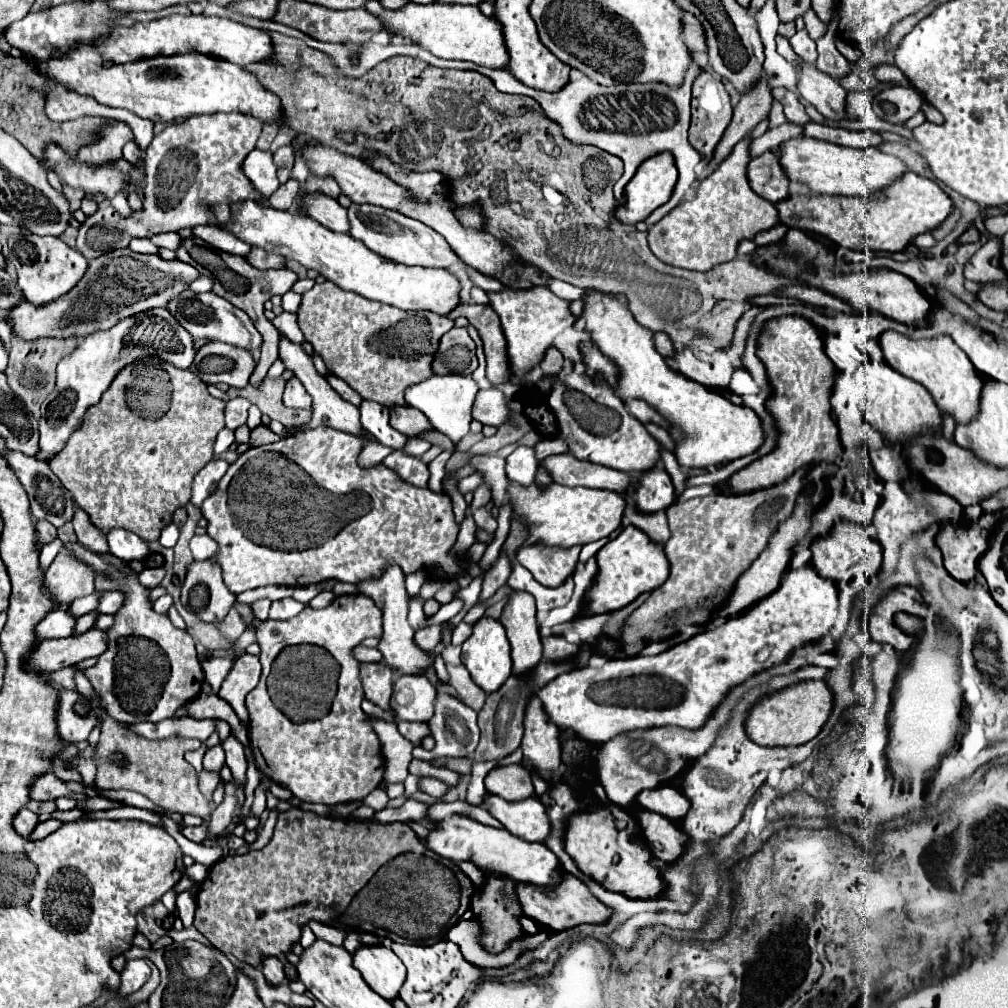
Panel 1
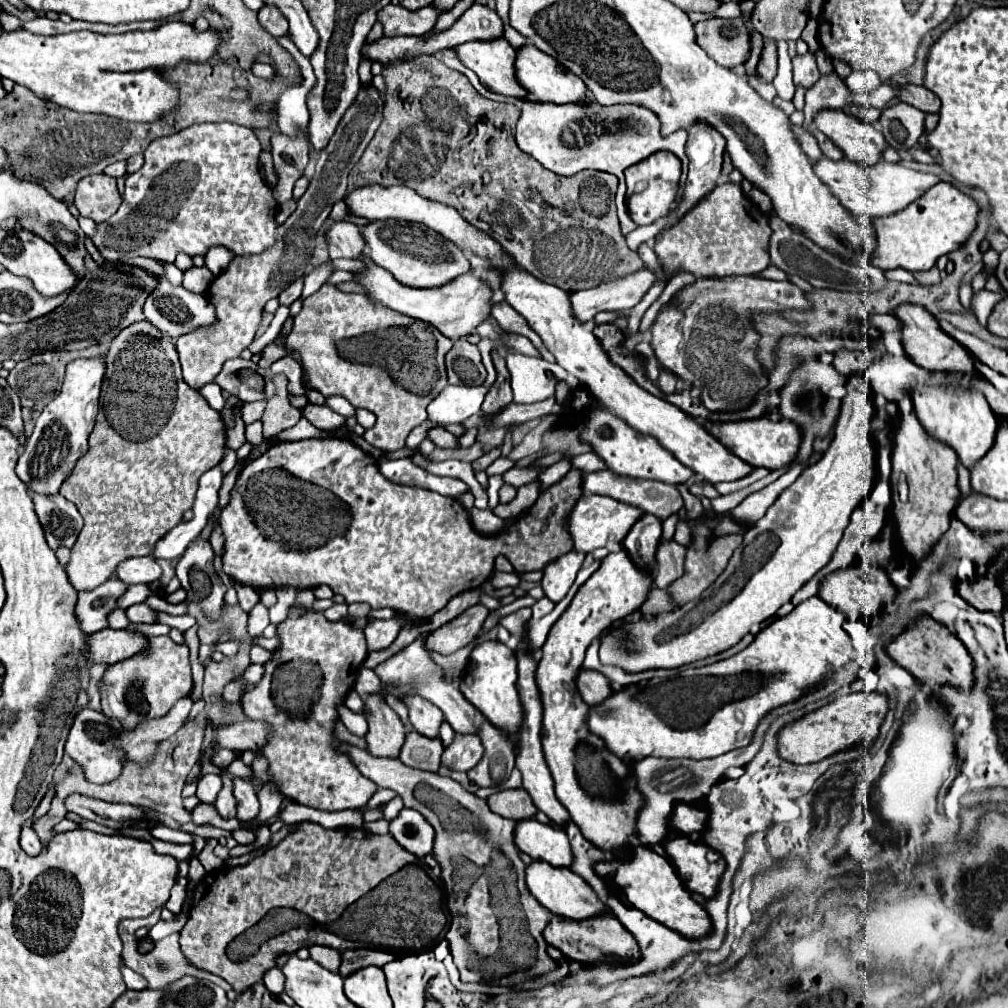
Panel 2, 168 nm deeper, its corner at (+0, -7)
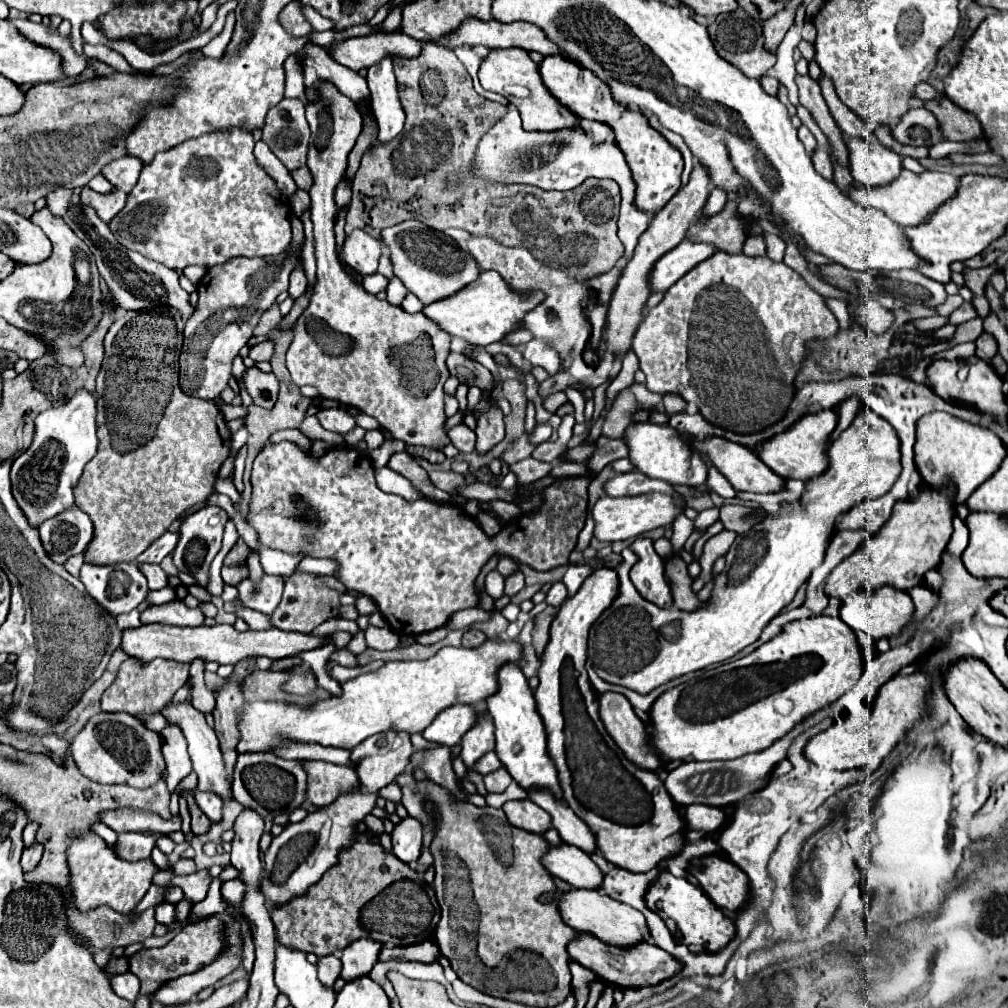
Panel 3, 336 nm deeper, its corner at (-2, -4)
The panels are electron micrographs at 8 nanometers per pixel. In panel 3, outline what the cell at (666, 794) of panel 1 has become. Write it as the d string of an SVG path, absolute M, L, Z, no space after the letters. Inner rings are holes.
M690 804L684 808L684 820L690 830L696 830L702 834L712 834L722 828L726 816L720 808L704 806L704 804Z

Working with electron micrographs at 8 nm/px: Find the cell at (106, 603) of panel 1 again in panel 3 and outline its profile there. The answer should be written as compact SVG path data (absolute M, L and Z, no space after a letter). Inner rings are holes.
M172 600L160 606L148 606L142 614L140 620L144 624L170 624L170 626L200 626L204 624L204 614L200 612L200 608L188 608L184 602L180 600Z

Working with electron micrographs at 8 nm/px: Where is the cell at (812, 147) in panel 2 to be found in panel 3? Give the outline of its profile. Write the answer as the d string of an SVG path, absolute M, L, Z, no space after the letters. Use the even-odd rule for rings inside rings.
M816 148L814 150L814 156L812 156L812 162L814 162L814 168L820 176L824 176L826 180L832 180L832 162L828 158L828 152L824 148Z

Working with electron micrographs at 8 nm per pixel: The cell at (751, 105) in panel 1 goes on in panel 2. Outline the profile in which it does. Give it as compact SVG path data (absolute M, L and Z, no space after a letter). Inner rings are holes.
M766 41L760 53L760 61L758 61L758 79L770 83L774 75L776 75L776 43Z

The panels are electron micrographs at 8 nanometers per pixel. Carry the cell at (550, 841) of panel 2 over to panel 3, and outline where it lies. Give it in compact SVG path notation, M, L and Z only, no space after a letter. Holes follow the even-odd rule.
M548 844L548 852L542 856L544 868L568 882L570 886L580 886L580 888L600 888L602 882L602 872L600 868L586 856L580 848L572 844L560 844L552 846Z

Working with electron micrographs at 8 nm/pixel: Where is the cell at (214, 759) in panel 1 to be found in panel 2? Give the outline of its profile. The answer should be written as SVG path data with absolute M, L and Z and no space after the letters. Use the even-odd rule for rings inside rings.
M208 773L208 775L202 775L202 777L200 777L196 797L200 799L200 803L214 805L214 801L216 801L220 789L222 789L222 781L220 781L220 777L214 775L214 773Z

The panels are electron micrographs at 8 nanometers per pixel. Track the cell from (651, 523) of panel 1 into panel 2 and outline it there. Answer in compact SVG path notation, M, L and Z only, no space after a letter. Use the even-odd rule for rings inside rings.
M676 541L660 543L656 551L656 573L654 573L654 585L658 589L668 589L670 583L674 583L684 575L684 557L686 547L678 545Z

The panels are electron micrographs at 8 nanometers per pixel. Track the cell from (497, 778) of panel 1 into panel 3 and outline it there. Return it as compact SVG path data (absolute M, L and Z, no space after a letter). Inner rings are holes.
M528 798L526 800L510 800L502 806L502 810L506 812L508 822L512 826L524 828L528 832L546 832L552 826L550 814Z

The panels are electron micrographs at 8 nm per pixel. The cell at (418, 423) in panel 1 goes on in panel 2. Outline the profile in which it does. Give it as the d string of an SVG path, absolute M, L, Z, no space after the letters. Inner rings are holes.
M434 427L434 429L428 433L428 437L436 443L436 447L448 447L448 449L460 447L460 445L458 445L458 437L452 435L452 433L448 433L444 427Z

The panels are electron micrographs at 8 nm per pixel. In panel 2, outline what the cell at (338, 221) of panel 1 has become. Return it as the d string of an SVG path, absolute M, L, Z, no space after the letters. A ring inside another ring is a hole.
M346 221L336 223L328 231L326 243L328 243L328 249L330 249L330 259L338 259L338 257L358 259L366 249L360 227L354 225L354 223L346 223Z

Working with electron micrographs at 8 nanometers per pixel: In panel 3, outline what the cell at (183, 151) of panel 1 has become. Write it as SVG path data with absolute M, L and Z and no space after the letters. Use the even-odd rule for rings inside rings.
M224 128L190 138L170 150L158 152L152 164L142 168L126 206L110 220L110 230L122 246L142 256L182 270L190 264L216 266L234 256L276 256L290 244L290 204L264 172L254 156L254 138L242 128Z

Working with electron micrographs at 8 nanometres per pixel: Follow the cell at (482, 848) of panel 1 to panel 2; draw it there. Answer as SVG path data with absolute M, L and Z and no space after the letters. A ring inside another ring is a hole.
M534 861L532 865L526 867L526 883L528 883L530 893L550 913L554 913L558 917L566 917L566 919L572 919L572 921L584 921L584 919L590 919L594 915L602 915L602 913L610 911L604 903L598 903L598 895L594 895L594 889L570 869L554 869L548 863Z

